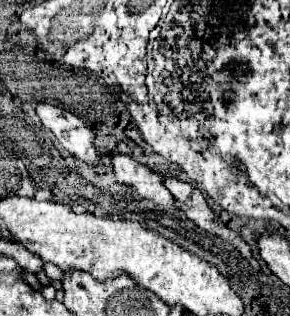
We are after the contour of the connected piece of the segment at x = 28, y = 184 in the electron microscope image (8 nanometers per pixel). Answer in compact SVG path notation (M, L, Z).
M22 169L22 179L20 181L20 189L16 192L17 196L21 197L32 197L34 193L36 193L36 189L34 189L34 182L30 175L26 175L24 173L24 169Z

